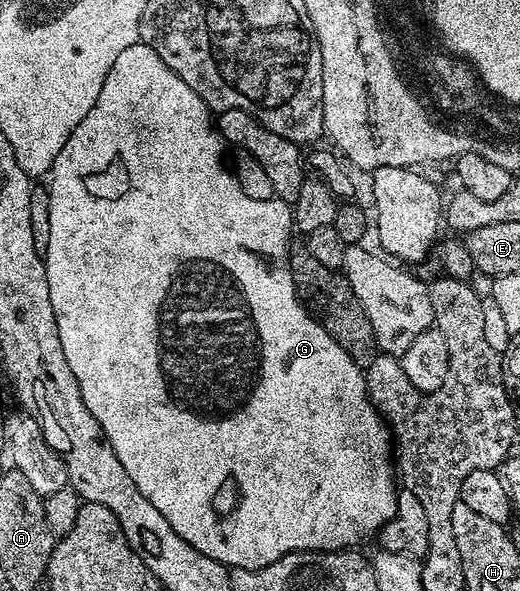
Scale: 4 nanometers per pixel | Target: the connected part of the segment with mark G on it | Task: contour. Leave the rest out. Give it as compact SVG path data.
M137 44L126 48L126 52L121 52L118 60L114 60L114 68L110 68L106 84L102 84L102 92L98 92L98 100L94 100L94 108L86 112L82 124L74 128L62 152L58 152L54 160L52 173L46 182L50 196L50 244L42 251L42 257L46 280L50 284L50 304L54 304L54 320L58 324L58 340L62 340L62 352L66 352L66 364L70 364L70 372L74 372L74 380L78 380L78 388L82 392L86 408L92 413L94 420L98 420L105 440L110 444L110 448L114 448L118 460L122 460L122 468L130 472L130 480L138 484L138 492L142 492L142 496L146 496L146 500L150 500L150 504L154 504L154 508L158 508L158 512L166 516L170 528L174 528L174 532L182 536L186 544L198 548L202 556L210 556L210 560L218 560L222 565L237 570L261 570L266 568L266 564L274 564L274 560L299 550L327 552L359 547L363 538L368 538L371 534L373 537L392 518L396 511L398 482L394 477L394 446L390 441L389 427L368 398L367 385L364 383L365 371L348 355L346 348L342 348L342 344L334 340L334 336L330 336L330 332L320 327L320 323L308 313L307 306L296 295L288 263L288 237L294 234L292 206L275 196L270 200L250 200L250 196L242 192L235 173L226 165L226 158L224 162L223 156L220 155L220 146L222 147L222 139L214 125L213 115L198 96L198 92L194 92L194 88L190 88L190 84L186 84L182 76L166 68L158 52L154 52L149 46Z

